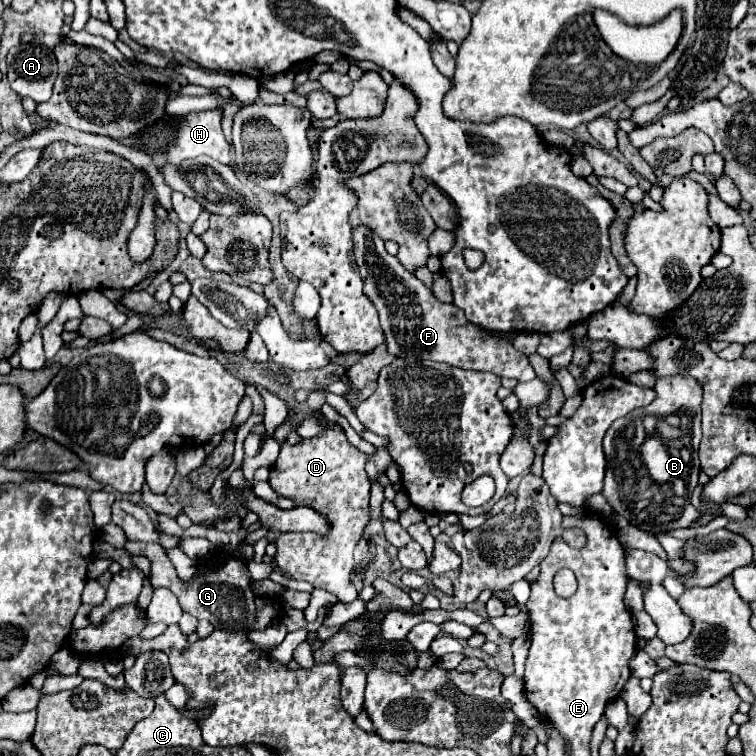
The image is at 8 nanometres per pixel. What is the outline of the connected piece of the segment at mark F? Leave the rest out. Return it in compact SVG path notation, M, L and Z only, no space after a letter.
M353 228L353 244L357 268L365 280L363 290L377 306L391 354L405 360L435 360L467 370L493 372L501 378L515 378L519 382L535 378L525 354L517 352L507 338L475 328L461 308L439 302L417 276L411 276L395 256L387 254L383 240L375 236L371 228Z

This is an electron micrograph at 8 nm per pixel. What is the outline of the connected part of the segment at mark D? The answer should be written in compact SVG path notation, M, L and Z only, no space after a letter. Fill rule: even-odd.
M313 410L311 418L315 418L321 426L323 432L319 436L313 438L303 438L299 444L291 446L291 444L283 444L279 458L275 460L275 464L269 468L269 484L275 492L279 492L281 496L293 500L297 506L309 506L313 508L317 514L321 514L327 522L329 522L329 532L325 536L315 534L315 532L287 532L283 536L277 538L275 546L277 546L277 564L279 568L283 568L285 572L289 572L295 580L305 580L309 584L313 584L315 588L323 588L331 594L337 594L341 602L353 602L357 596L355 586L349 582L349 576L353 572L353 548L357 546L357 542L361 540L361 534L365 530L365 526L371 520L371 510L369 510L369 490L371 490L371 482L369 476L365 472L365 464L367 464L367 454L363 454L359 448L355 448L343 428L337 422L329 422L321 412Z

